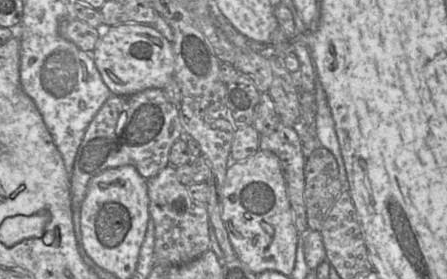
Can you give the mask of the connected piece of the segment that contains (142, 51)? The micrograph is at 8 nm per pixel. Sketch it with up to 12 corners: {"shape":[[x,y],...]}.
{"shape":[[150,24],[106,27],[92,58],[114,95],[164,89],[172,43]]}

